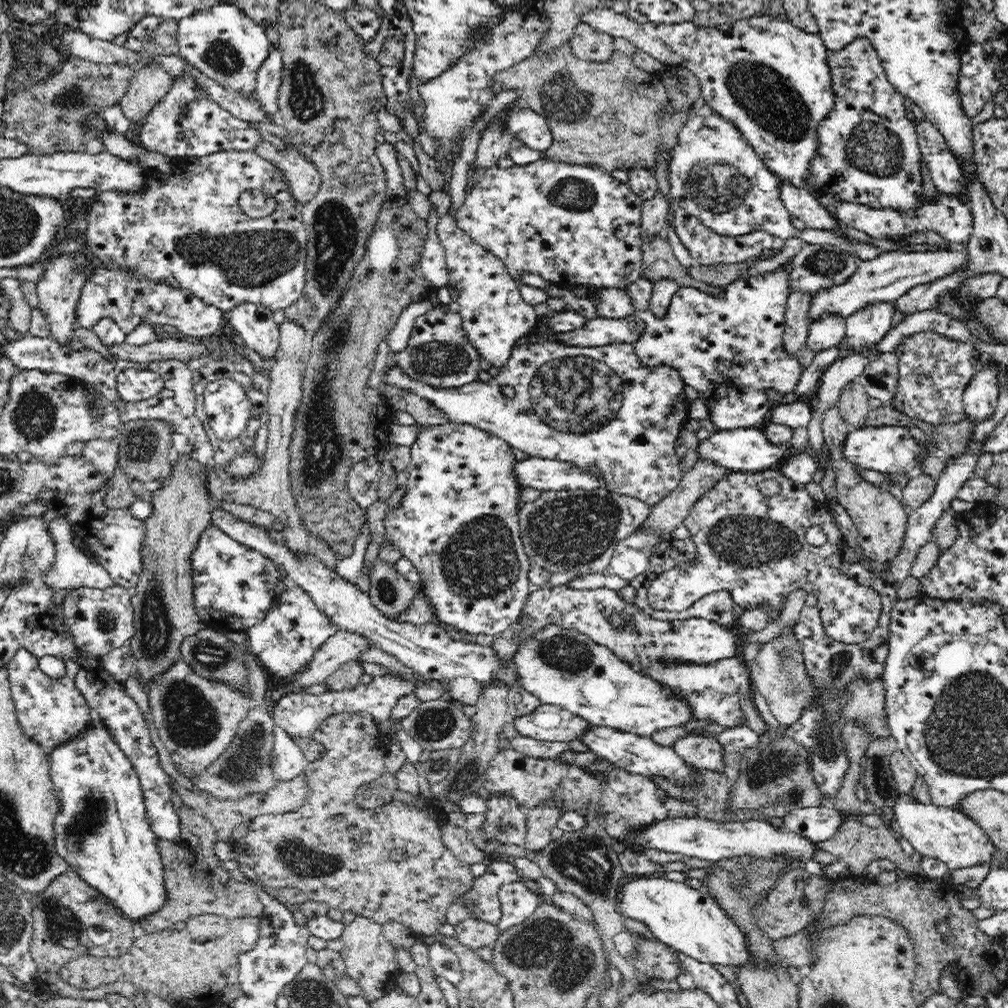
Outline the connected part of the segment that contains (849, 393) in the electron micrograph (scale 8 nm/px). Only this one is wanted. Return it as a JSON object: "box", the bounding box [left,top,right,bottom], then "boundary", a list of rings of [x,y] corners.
{"box":[836,383,871,429],"boundary":[[[848,383],[842,389],[836,407],[844,422],[851,429],[863,429],[867,426],[867,420],[871,413],[867,398],[865,388],[860,383]]]}

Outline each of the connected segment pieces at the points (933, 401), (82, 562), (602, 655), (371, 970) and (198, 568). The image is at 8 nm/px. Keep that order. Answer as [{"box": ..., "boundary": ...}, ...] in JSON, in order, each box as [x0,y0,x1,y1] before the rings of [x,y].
[{"box":[892,333,981,426],"boundary":[[[918,333],[906,339],[896,350],[899,358],[899,389],[892,406],[909,419],[922,420],[932,426],[958,424],[965,419],[962,411],[962,390],[977,370],[972,357],[981,350],[972,345],[946,340],[934,333]]]},{"box":[42,519,118,592],"boundary":[[[54,519],[48,524],[47,531],[54,545],[54,560],[42,572],[42,583],[46,585],[46,588],[56,592],[57,590],[76,590],[80,587],[104,590],[118,585],[94,554],[86,555],[84,547],[78,548],[74,545],[75,542],[68,531],[68,523],[64,519]]]},{"box":[514,626,696,737],"boundary":[[[547,626],[514,655],[522,687],[543,704],[574,712],[596,727],[651,737],[664,728],[682,727],[696,719],[694,707],[684,693],[642,674],[621,662],[608,648],[601,647],[576,631]]]},{"box":[340,915,401,1002],"boundary":[[[356,915],[354,920],[345,926],[340,940],[344,943],[340,953],[345,962],[347,975],[359,982],[364,997],[369,1002],[382,998],[397,984],[401,973],[395,949],[383,938],[381,925],[365,916]]]},{"box":[192,524,278,632],"boundary":[[[214,524],[200,537],[198,548],[192,555],[192,588],[195,605],[206,627],[227,632],[246,632],[251,626],[262,622],[274,605],[274,588],[278,583],[274,563],[263,553],[232,538]]]}]

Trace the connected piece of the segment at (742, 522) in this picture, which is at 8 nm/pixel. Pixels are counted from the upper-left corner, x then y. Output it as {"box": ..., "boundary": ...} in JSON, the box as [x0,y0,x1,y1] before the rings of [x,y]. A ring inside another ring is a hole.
{"box":[649,468,883,644],"boundary":[[[778,468],[758,473],[728,473],[710,492],[694,504],[692,512],[684,518],[684,526],[690,531],[690,539],[695,542],[699,559],[695,563],[682,565],[663,572],[649,586],[649,603],[656,610],[678,613],[688,610],[697,600],[722,588],[732,593],[735,606],[742,609],[770,605],[771,609],[782,610],[783,603],[790,592],[803,588],[814,593],[819,599],[821,617],[825,631],[834,640],[844,644],[860,644],[869,639],[871,632],[878,626],[883,613],[883,602],[877,590],[857,583],[841,573],[840,533],[832,523],[829,507],[823,501],[814,500],[805,489],[804,483],[788,478]],[[762,480],[777,480],[781,491],[771,497],[762,495],[758,484]],[[810,526],[820,526],[826,534],[826,542],[813,546],[806,540]]]}

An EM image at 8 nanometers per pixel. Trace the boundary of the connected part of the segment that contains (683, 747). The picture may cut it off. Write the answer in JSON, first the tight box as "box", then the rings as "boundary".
{"box":[672,734,727,775],"boundary":[[[710,734],[692,735],[676,741],[672,747],[688,764],[696,769],[718,775],[724,774],[727,769],[725,761],[727,748],[720,744],[716,736]]]}

